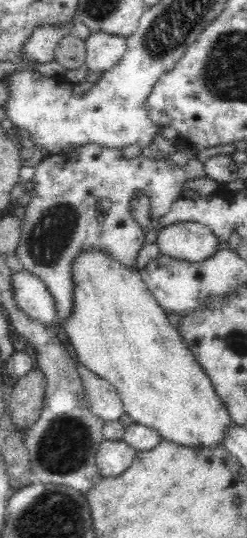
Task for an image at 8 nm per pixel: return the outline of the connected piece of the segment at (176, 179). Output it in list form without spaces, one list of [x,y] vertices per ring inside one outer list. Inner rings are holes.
[[[94,142],[73,145],[71,150],[64,149],[59,153],[47,155],[35,167],[33,194],[26,206],[25,224],[22,236],[16,248],[16,256],[23,268],[38,276],[49,289],[55,299],[57,311],[54,326],[63,326],[71,308],[73,307],[73,281],[71,281],[71,260],[89,248],[96,248],[112,254],[121,264],[135,266],[135,258],[139,248],[145,244],[145,232],[131,217],[130,200],[137,196],[148,196],[151,202],[149,217],[151,220],[161,219],[172,205],[183,197],[184,185],[189,178],[183,168],[180,168],[170,159],[151,159],[143,155],[135,158],[126,158],[121,149],[101,146]]]

